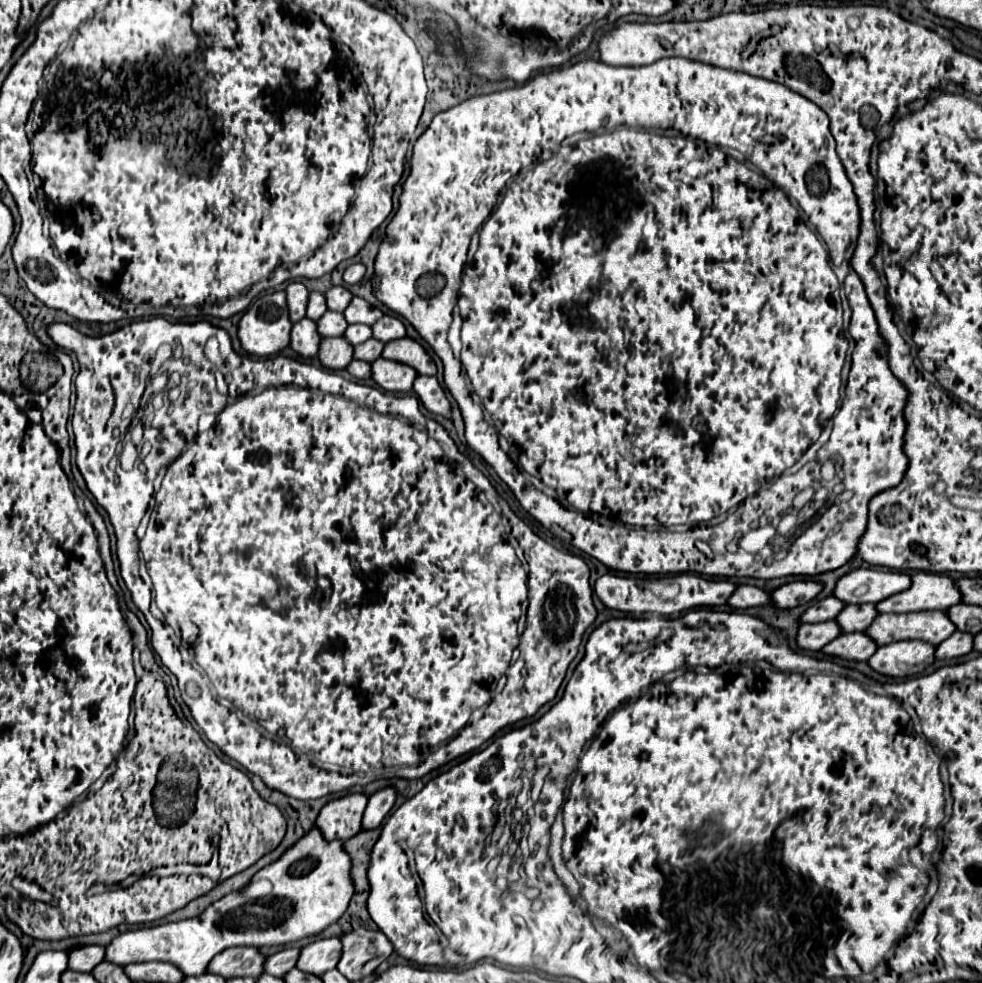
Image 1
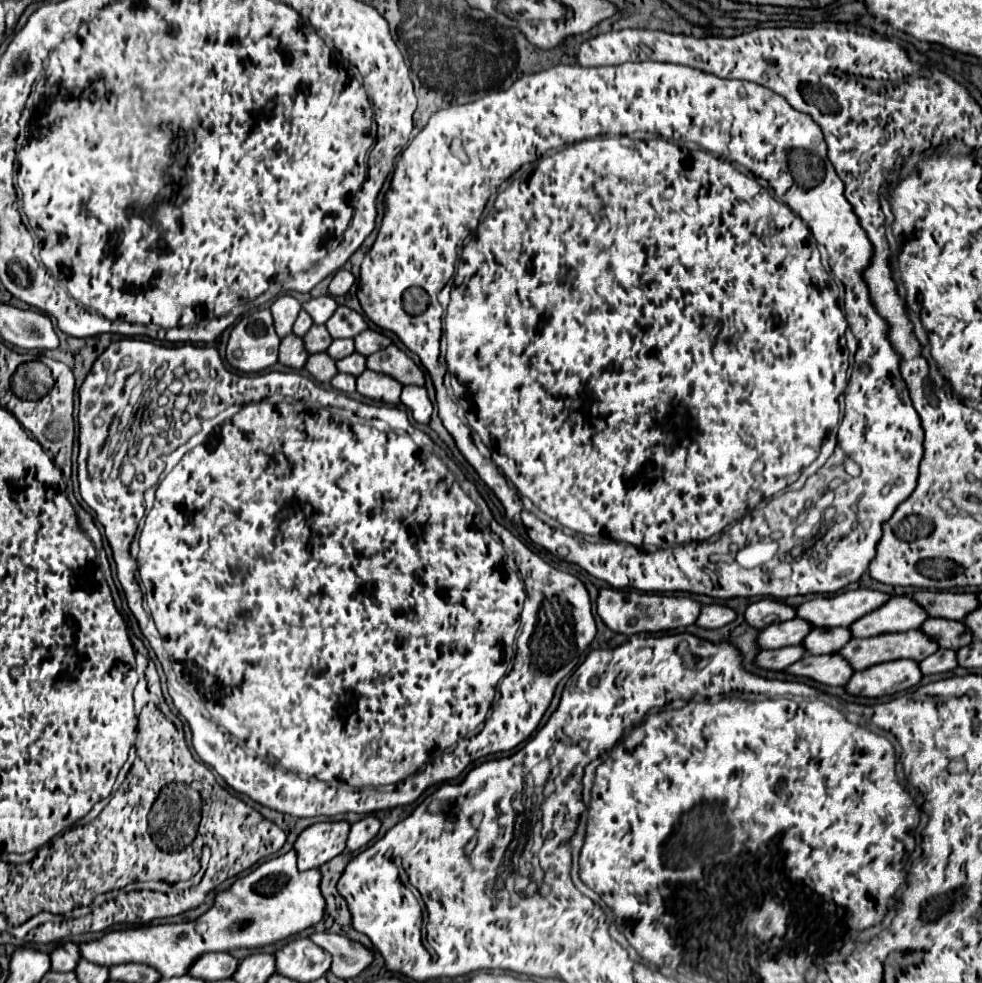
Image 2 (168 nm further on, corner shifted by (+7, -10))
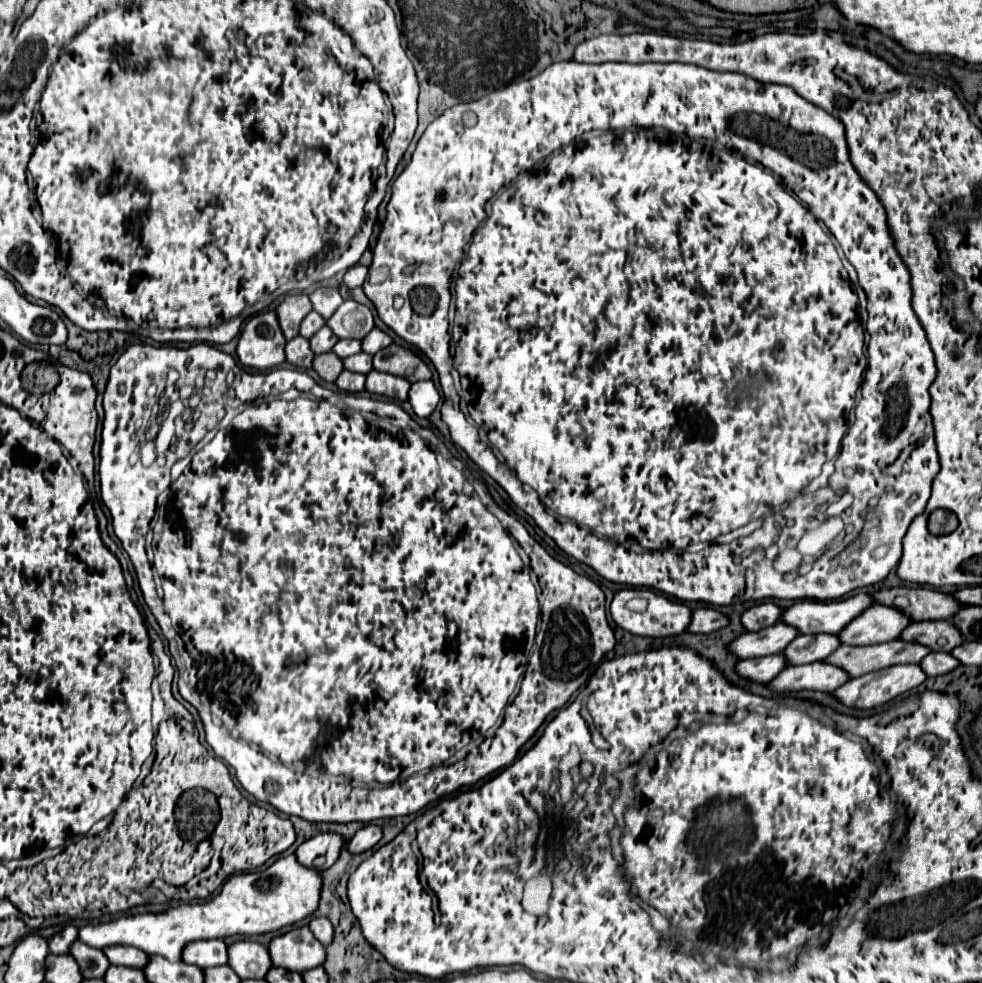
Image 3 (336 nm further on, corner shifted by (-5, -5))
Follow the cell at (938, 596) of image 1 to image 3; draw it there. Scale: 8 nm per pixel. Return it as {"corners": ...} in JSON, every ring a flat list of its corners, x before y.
{"corners":[[872,605,860,613,844,631,840,631,840,641,844,645,874,645,892,641,908,627,912,619,896,607]]}

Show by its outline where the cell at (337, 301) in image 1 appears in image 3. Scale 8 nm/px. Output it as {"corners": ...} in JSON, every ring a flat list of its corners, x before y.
{"corners":[[318,287,316,291,310,293,310,301,314,305,314,311,318,311,324,319,330,319,330,315,342,305,342,297,338,289,332,287]]}

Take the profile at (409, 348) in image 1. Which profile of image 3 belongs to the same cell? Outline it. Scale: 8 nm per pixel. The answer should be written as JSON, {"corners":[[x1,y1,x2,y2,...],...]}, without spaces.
{"corners":[[390,345,374,355,374,369,406,377,410,383,430,379,432,371,428,365,408,347,402,345]]}

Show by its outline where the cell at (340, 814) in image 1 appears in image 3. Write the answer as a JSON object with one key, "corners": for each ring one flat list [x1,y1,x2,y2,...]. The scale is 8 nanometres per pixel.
{"corners":[[320,833,308,841,304,841,298,851,296,857,300,859,302,865,312,867,316,871,324,871,328,867,332,867,342,851,342,847,346,845,346,839,338,833]]}

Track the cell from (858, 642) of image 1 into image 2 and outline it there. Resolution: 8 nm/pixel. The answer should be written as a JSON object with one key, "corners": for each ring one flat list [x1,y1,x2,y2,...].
{"corners":[[836,654,802,656,796,664,788,666,784,672,800,678,810,678,826,686,846,686,846,682,852,676,852,670,848,668,848,664,844,664,844,660,840,660,840,656]]}

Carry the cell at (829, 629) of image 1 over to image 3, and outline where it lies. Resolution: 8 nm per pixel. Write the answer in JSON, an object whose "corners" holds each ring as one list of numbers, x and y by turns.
{"corners":[[776,653,770,657,766,655,766,657,756,657,756,659,744,659,736,665,742,677,748,677,758,683,770,683,784,667,788,667,788,659,784,659,782,653]]}

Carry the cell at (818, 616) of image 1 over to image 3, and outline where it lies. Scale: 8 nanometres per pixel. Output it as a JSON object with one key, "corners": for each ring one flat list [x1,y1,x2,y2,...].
{"corners":[[776,623,772,627,766,627,764,631,744,633,740,635,728,649,736,653,738,659,750,659,750,657,764,657,782,653,792,639,796,639,796,629,786,623]]}

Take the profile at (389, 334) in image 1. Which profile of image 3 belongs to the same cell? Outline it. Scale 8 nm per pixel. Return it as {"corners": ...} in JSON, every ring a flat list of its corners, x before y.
{"corners":[[374,327,374,329,362,339,362,351,368,353,368,355,374,355,374,353,378,353,380,349,388,347,390,343,392,343,390,335,386,335,386,333,380,331,378,327]]}

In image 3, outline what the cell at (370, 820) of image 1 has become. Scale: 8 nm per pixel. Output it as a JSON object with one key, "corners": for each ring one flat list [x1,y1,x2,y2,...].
{"corners":[[364,825,348,841,348,851,350,853,364,853,364,851,372,849,380,839,382,839,382,827,378,827,378,825]]}

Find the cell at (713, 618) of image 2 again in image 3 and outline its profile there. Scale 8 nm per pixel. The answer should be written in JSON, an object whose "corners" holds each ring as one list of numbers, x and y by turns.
{"corners":[[700,607,692,613,692,623,690,623,688,631,692,631,692,633,712,633,712,631,726,627,728,623,730,623,730,619,726,615,722,615,720,611,716,611,714,607]]}

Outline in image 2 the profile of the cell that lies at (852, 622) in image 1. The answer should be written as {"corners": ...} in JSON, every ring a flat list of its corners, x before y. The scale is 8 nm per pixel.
{"corners":[[812,628,812,632,802,640,802,646,808,654,820,656,820,654,836,654,848,640,850,640,848,628]]}

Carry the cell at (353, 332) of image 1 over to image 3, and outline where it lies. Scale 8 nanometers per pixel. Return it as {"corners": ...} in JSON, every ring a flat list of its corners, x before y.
{"corners":[[340,339,336,345,334,345,334,353,340,357,340,359,346,359,350,355,356,355,360,353,362,347,360,347,360,341,358,339]]}

